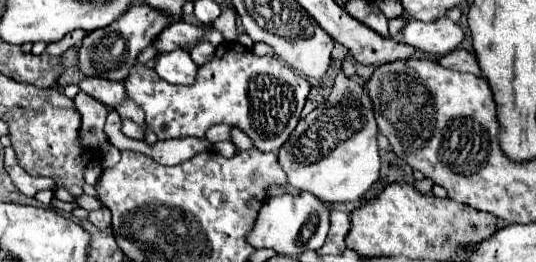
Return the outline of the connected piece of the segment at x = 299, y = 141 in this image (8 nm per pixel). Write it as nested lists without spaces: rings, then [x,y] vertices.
[[[339,74],[329,100],[297,124],[289,142],[281,146],[277,162],[285,170],[289,184],[321,198],[321,202],[357,200],[379,178],[381,160],[375,134],[377,124],[367,90],[355,80]]]

